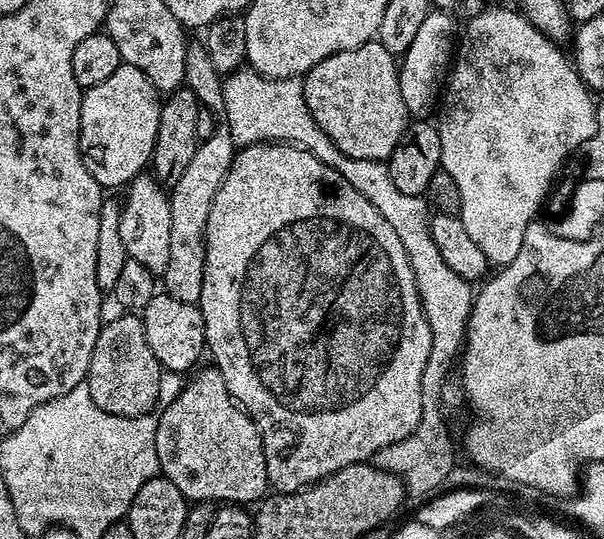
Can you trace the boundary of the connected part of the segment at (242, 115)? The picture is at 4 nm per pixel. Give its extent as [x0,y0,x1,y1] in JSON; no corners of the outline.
[222,67,474,499]

